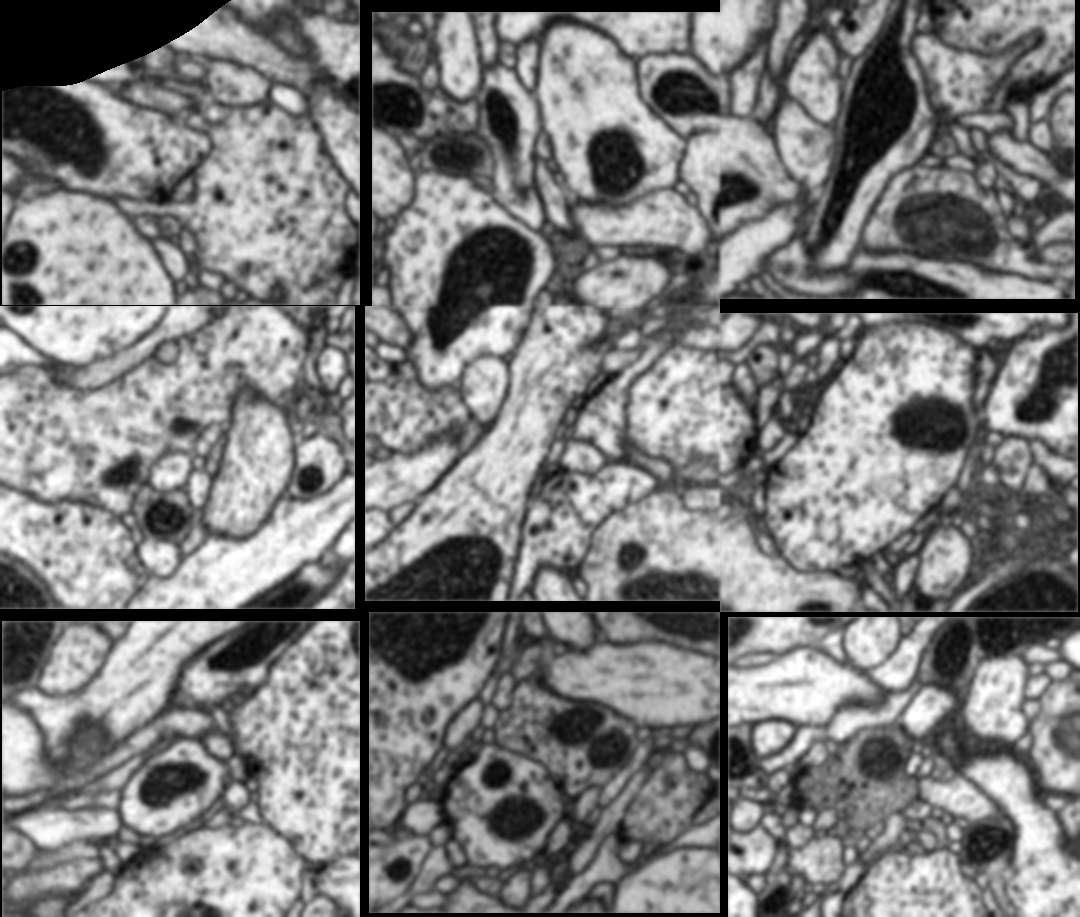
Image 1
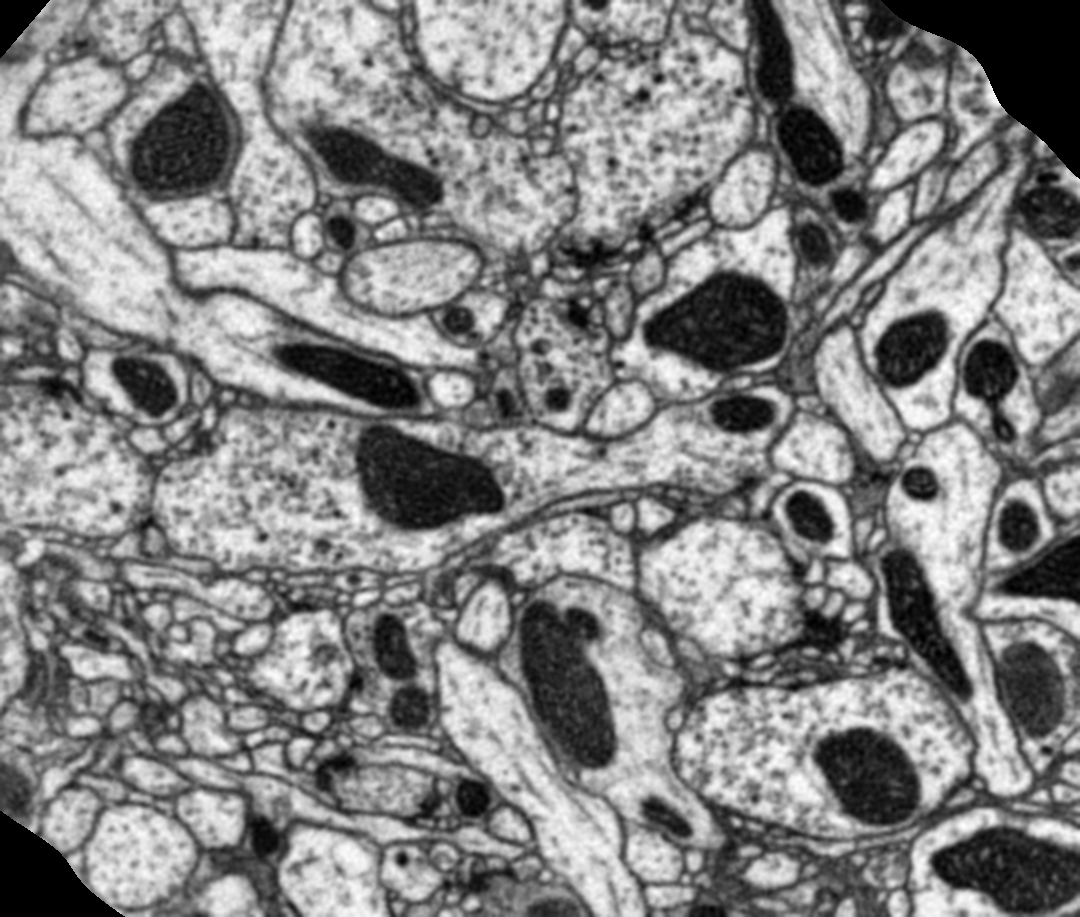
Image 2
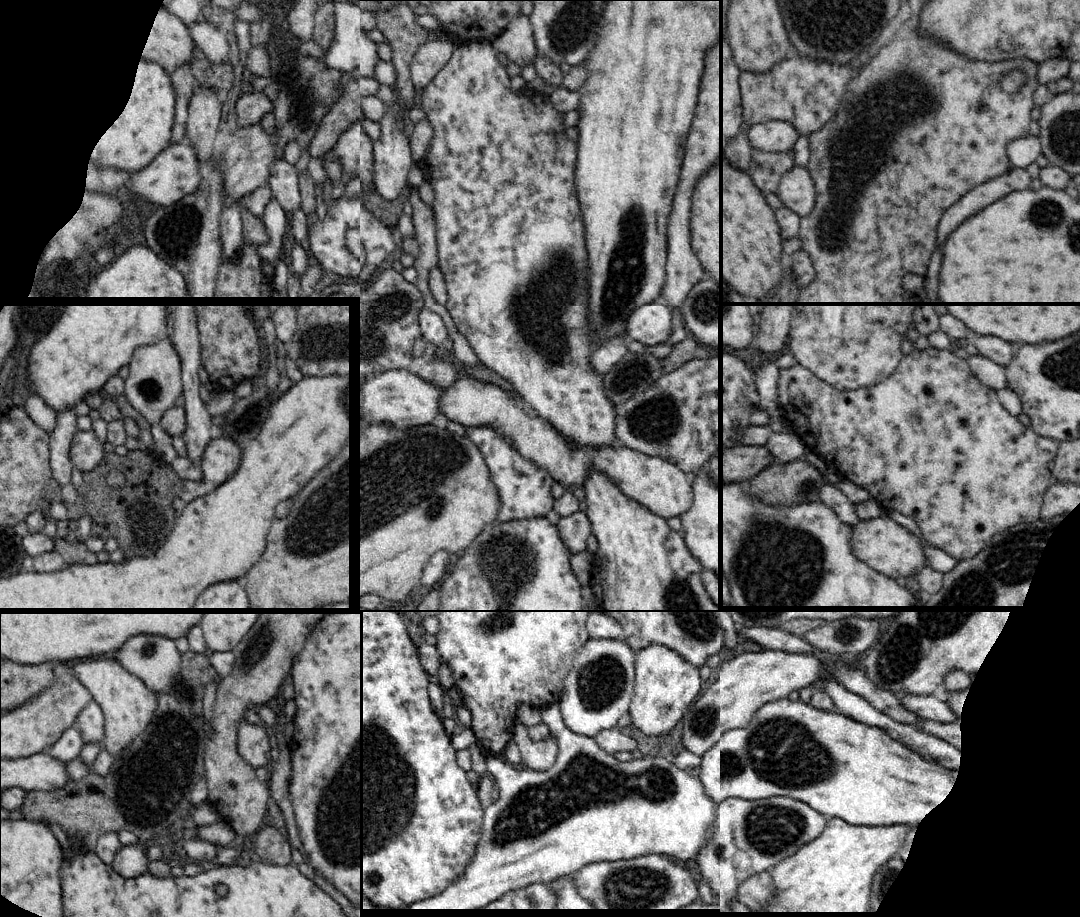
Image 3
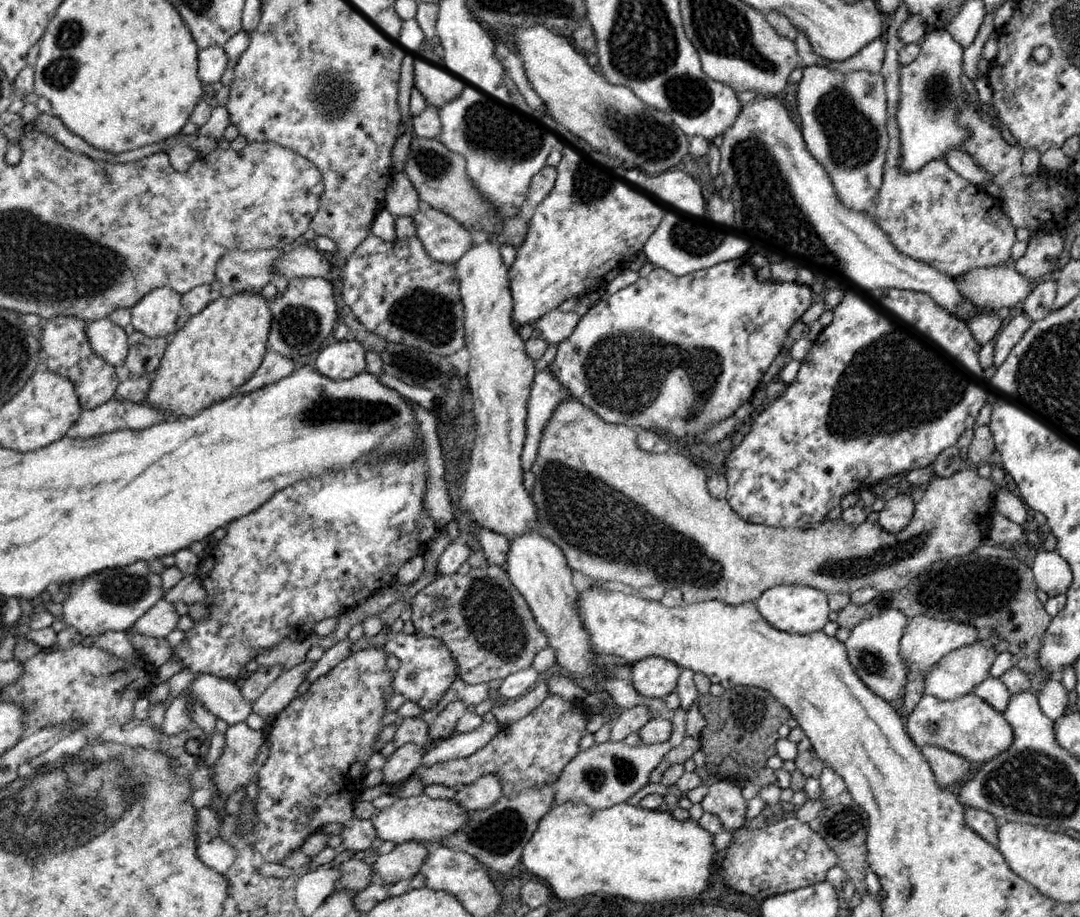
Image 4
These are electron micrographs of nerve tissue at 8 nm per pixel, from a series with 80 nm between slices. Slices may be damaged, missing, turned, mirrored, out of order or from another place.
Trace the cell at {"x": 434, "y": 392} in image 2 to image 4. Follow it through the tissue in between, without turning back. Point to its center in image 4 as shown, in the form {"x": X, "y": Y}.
{"x": 346, "y": 359}

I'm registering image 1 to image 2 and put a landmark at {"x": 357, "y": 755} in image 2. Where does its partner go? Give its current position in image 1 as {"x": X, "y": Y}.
{"x": 622, "y": 813}

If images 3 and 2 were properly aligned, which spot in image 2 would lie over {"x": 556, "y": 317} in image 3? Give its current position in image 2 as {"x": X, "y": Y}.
{"x": 439, "y": 475}

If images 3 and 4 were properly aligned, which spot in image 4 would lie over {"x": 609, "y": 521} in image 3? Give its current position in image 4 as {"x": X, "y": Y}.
{"x": 533, "y": 305}

